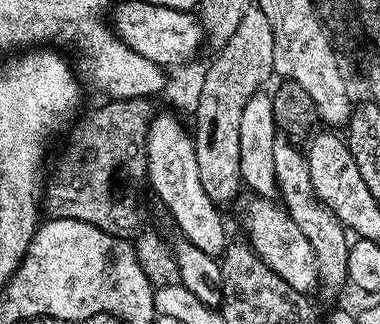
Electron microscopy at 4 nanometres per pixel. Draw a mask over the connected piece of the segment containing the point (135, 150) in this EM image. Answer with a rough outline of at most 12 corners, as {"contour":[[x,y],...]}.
{"contour":[[146,97],[71,129],[41,193],[50,219],[116,235],[139,221]]}

